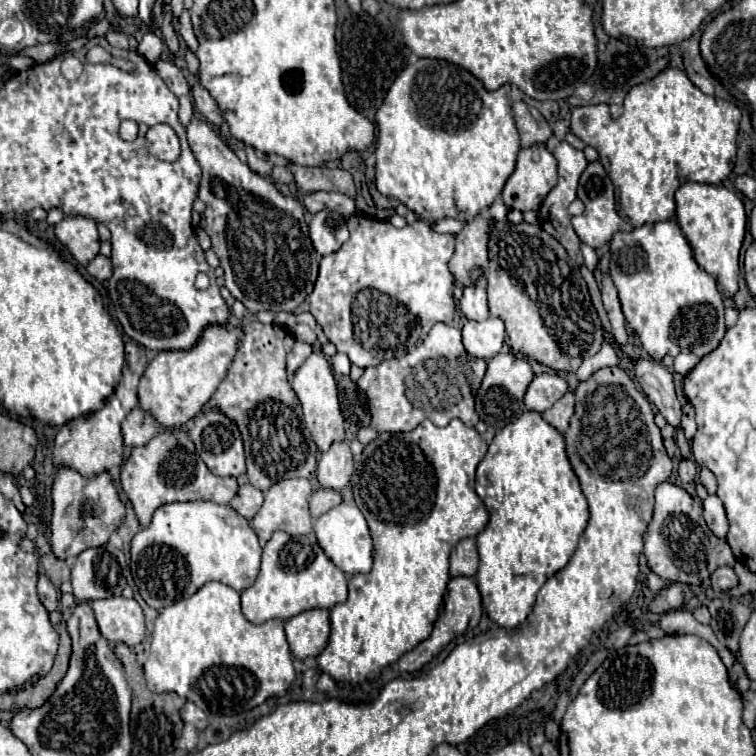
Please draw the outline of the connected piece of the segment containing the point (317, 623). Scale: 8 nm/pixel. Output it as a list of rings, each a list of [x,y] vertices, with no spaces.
[[[310,609],[300,615],[294,615],[284,623],[290,651],[298,659],[310,655],[320,655],[328,643],[330,635],[330,611],[328,609]]]

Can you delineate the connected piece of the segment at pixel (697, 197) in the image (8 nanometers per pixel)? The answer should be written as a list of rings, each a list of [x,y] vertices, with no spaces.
[[[686,181],[675,193],[676,217],[694,251],[696,263],[716,279],[722,297],[732,297],[739,288],[739,253],[746,233],[743,201],[722,185],[702,185]]]

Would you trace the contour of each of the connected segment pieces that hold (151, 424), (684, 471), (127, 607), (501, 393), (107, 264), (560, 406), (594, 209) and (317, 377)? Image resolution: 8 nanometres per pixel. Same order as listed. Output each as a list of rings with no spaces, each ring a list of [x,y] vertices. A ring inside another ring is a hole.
[[[134,407],[124,423],[122,423],[122,437],[124,437],[124,445],[134,449],[134,447],[142,447],[146,445],[154,435],[158,433],[158,425],[156,421],[144,413],[140,407]]]
[[[682,459],[680,461],[680,467],[678,467],[678,475],[680,475],[680,481],[682,483],[688,483],[688,485],[694,485],[694,479],[698,477],[698,465],[694,459]]]
[[[110,597],[110,599],[92,601],[90,605],[96,613],[100,633],[106,641],[126,643],[134,647],[144,639],[145,619],[142,615],[142,607],[136,603],[136,599]]]
[[[498,353],[494,359],[488,361],[488,371],[482,379],[478,393],[476,393],[478,417],[494,429],[502,429],[510,421],[518,419],[524,411],[524,393],[534,377],[536,377],[536,373],[526,357],[516,355],[516,353]]]
[[[96,255],[90,263],[88,263],[88,273],[92,275],[92,277],[96,277],[98,281],[106,281],[106,279],[110,279],[110,275],[112,275],[112,261],[108,259],[108,257],[104,257],[104,255]]]
[[[566,393],[558,403],[554,403],[554,407],[550,407],[550,411],[544,411],[542,417],[556,427],[560,433],[564,433],[570,425],[570,419],[574,415],[574,393]]]
[[[600,161],[588,163],[586,171],[582,173],[580,185],[578,185],[578,199],[584,201],[586,209],[584,209],[582,215],[572,217],[572,225],[574,225],[574,231],[576,231],[576,235],[580,237],[582,243],[598,249],[598,247],[604,247],[604,245],[612,239],[612,235],[614,235],[616,231],[630,231],[630,229],[632,229],[632,225],[626,223],[626,221],[618,215],[618,211],[616,211],[614,185],[612,185],[612,181],[610,181],[610,177],[608,177],[608,173],[604,171],[604,167],[602,167]]]
[[[320,349],[312,351],[312,355],[304,361],[304,365],[290,379],[290,385],[292,385],[294,393],[298,395],[298,399],[302,403],[306,427],[314,435],[314,441],[316,441],[318,449],[328,451],[328,447],[332,443],[344,441],[344,417],[342,417],[342,411],[340,411],[334,371],[330,367],[330,361],[324,357],[324,353]]]

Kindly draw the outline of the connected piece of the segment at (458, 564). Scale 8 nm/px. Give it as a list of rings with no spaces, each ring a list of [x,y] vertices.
[[[462,539],[450,553],[450,575],[458,577],[458,575],[466,575],[466,577],[474,577],[478,571],[478,549],[476,549],[476,541],[474,539]]]

